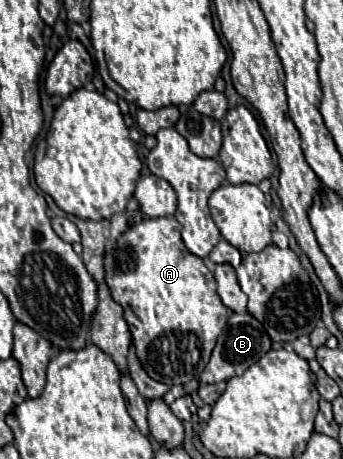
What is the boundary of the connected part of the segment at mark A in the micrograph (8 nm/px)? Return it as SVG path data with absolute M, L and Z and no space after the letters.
M174 217L142 219L136 225L130 225L104 253L104 281L110 289L110 295L116 303L124 307L124 321L132 333L132 343L144 371L168 387L184 385L190 379L196 379L216 345L218 335L226 327L228 309L222 305L216 293L216 279L202 259L194 257L182 243L178 221Z

